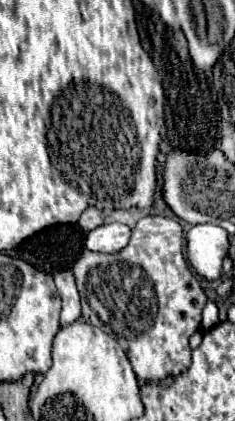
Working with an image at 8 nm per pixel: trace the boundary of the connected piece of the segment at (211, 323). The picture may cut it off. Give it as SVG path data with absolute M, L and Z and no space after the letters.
M208 302L202 312L202 330L210 330L218 324L218 308L214 302Z

